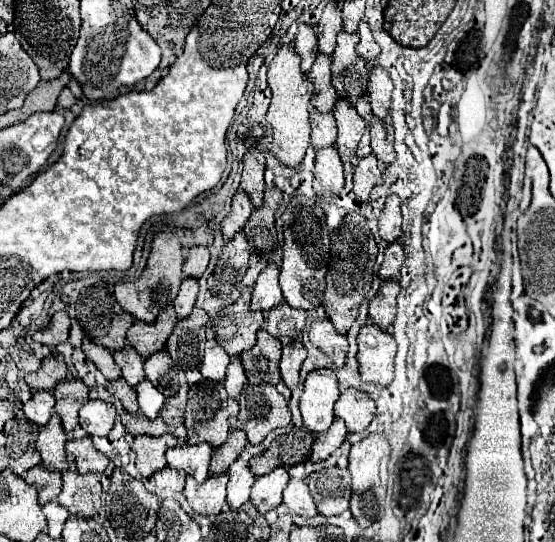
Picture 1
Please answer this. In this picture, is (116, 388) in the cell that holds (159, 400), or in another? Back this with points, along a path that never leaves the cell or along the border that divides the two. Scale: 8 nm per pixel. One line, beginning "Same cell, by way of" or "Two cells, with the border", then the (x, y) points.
Two cells, with the border (135, 388), (135, 391), (137, 392), (137, 401), (140, 414)

